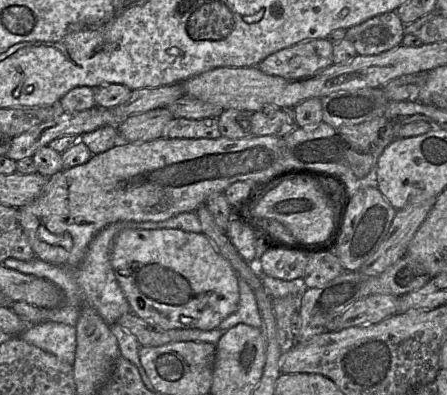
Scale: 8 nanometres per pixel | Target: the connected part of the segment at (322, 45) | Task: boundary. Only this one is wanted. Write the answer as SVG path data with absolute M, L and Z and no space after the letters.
M310 39L269 55L257 67L267 75L300 79L332 65L332 50L328 39Z

